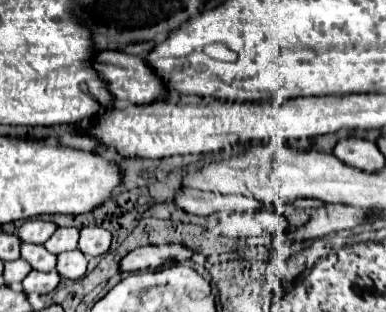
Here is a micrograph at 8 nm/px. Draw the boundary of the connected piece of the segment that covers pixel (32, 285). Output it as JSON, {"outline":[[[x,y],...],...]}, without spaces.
{"outline":[[[53,270],[53,272],[29,272],[23,280],[23,292],[25,294],[31,294],[31,292],[37,292],[37,294],[49,294],[51,290],[57,288],[61,276]]]}

